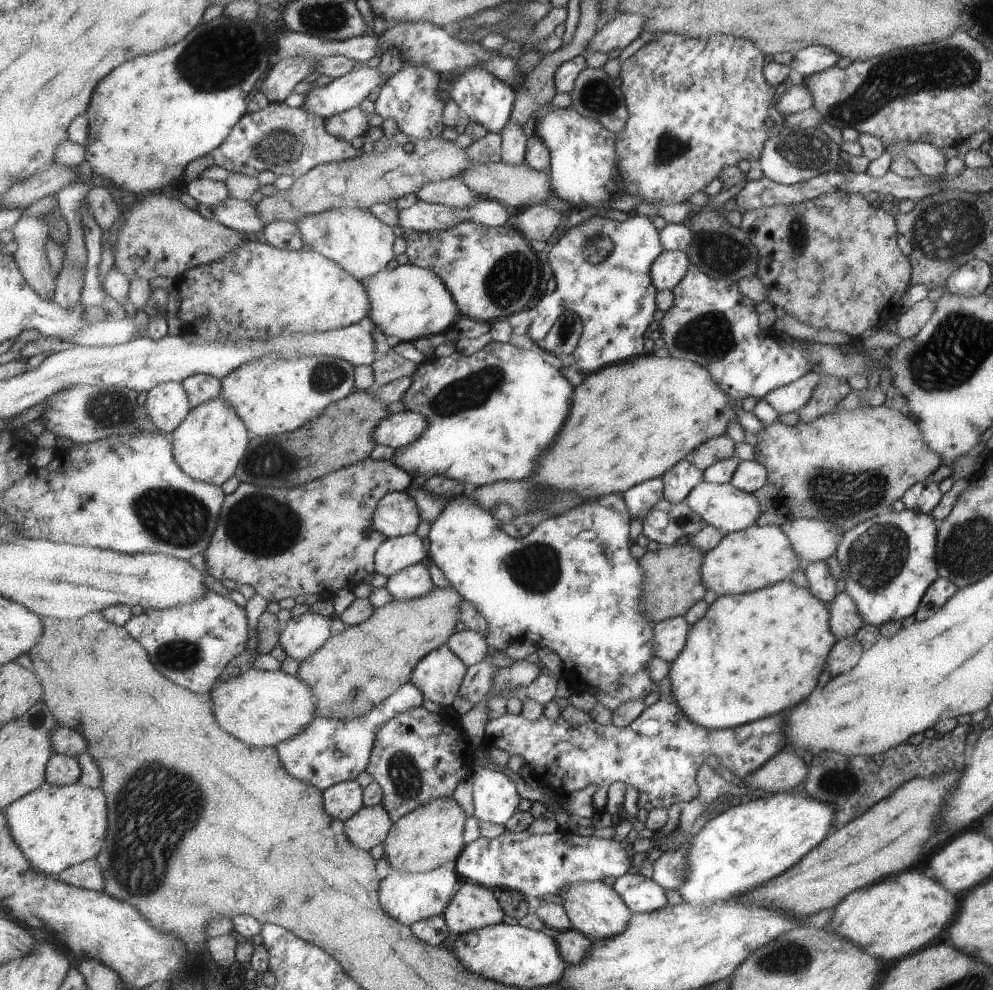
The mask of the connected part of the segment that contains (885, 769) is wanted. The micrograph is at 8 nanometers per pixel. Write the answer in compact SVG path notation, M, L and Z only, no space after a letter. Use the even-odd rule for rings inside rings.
M956 725L953 730L941 736L925 738L917 746L910 746L902 743L898 746L887 748L879 755L864 756L852 755L842 756L832 751L822 751L813 756L809 772L806 774L803 793L811 799L823 803L835 804L835 814L832 826L845 824L853 820L855 816L863 814L867 808L871 808L879 800L891 795L896 791L897 786L903 782L908 783L911 779L919 777L935 777L946 774L950 771L959 771L963 765L963 746L965 736L971 730L971 725ZM863 768L863 770L861 770ZM833 794L833 796L831 796ZM833 798L833 802L831 802Z

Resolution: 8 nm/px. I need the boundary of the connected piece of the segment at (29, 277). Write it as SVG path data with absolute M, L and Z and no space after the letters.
M22 216L12 229L18 249L13 254L18 261L26 282L43 298L52 301L56 278L51 274L45 244L51 231L42 219Z

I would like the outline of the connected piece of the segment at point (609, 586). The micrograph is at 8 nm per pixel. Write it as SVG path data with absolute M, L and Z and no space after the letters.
M612 493L595 500L587 499L578 507L566 511L563 515L552 516L550 519L540 522L524 538L507 536L497 526L497 523L498 520L493 518L493 514L489 510L483 509L471 497L462 495L452 501L449 500L442 515L432 523L429 534L429 560L445 572L445 575L452 583L452 587L463 596L463 599L472 603L487 618L489 624L488 633L485 635L487 643L496 650L505 650L507 648L506 642L510 636L515 642L530 640L536 643L539 648L548 647L555 651L563 661L562 675L569 684L570 689L579 693L586 692L594 695L596 700L605 705L611 712L626 703L627 700L645 699L645 694L651 688L651 680L647 676L645 662L649 658L655 657L656 652L653 640L654 624L642 616L642 588L645 586L645 578L643 578L638 560L633 560L631 554L629 554L629 544L631 544L629 542L629 510L627 509L624 494Z

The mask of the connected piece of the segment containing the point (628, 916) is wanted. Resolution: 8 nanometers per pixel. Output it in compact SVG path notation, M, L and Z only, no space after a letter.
M587 881L576 883L560 893L562 906L573 922L574 929L585 934L593 942L610 939L621 935L629 927L633 914L623 898L615 891L614 886L609 886L601 881Z

